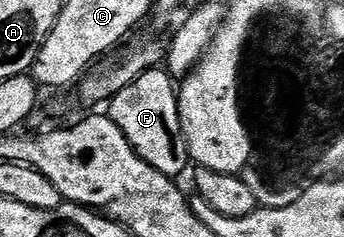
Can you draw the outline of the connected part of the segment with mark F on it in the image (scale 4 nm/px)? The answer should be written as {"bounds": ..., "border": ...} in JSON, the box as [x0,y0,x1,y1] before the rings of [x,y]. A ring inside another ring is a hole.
{"bounds":[110,66,190,178],"border":[[[157,66],[143,72],[130,86],[126,86],[110,101],[110,117],[121,128],[122,134],[129,140],[141,158],[163,176],[180,178],[190,165],[186,134],[182,134],[182,122],[178,110],[177,85],[173,77],[163,67]]]}

